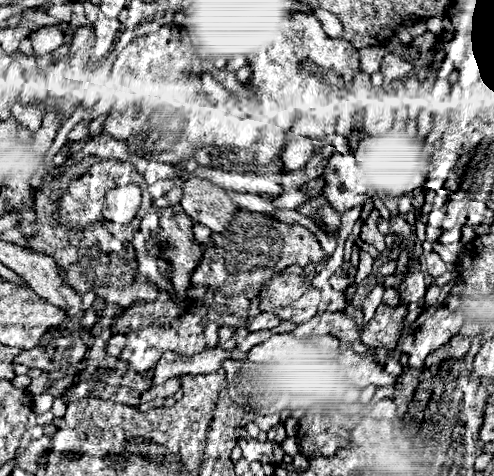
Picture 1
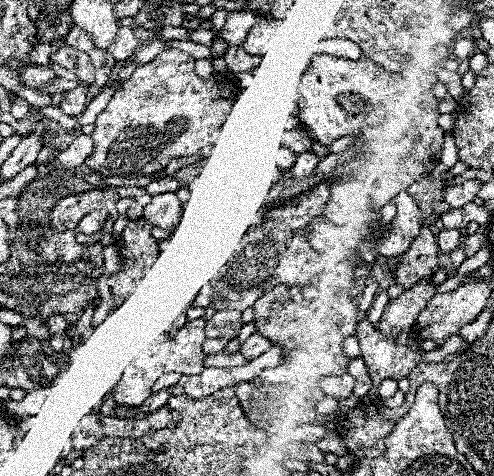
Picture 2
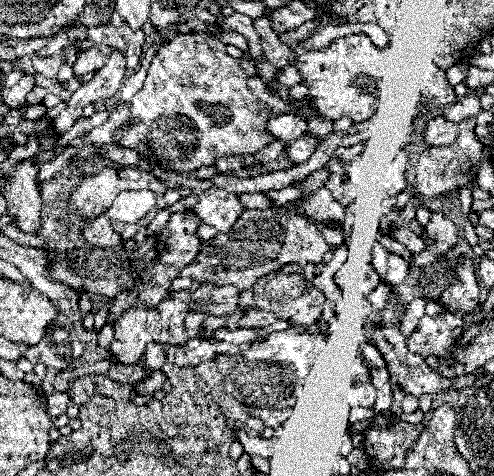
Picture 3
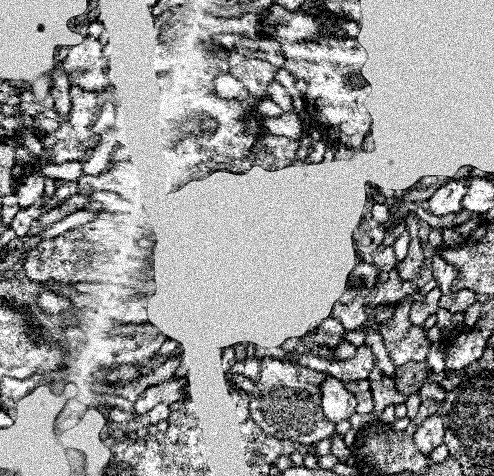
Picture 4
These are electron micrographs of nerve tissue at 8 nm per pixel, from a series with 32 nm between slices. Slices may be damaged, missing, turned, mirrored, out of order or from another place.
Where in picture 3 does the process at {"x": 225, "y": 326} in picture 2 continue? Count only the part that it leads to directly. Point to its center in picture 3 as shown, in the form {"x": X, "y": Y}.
{"x": 219, "y": 300}

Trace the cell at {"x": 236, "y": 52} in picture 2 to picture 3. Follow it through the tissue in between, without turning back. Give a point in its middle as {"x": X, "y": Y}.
{"x": 280, "y": 56}

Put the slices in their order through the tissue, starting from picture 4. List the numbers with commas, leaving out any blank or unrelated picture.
4, 1, 3, 2

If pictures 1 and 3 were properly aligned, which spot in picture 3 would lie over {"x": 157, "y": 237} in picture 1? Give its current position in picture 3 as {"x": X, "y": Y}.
{"x": 160, "y": 237}

